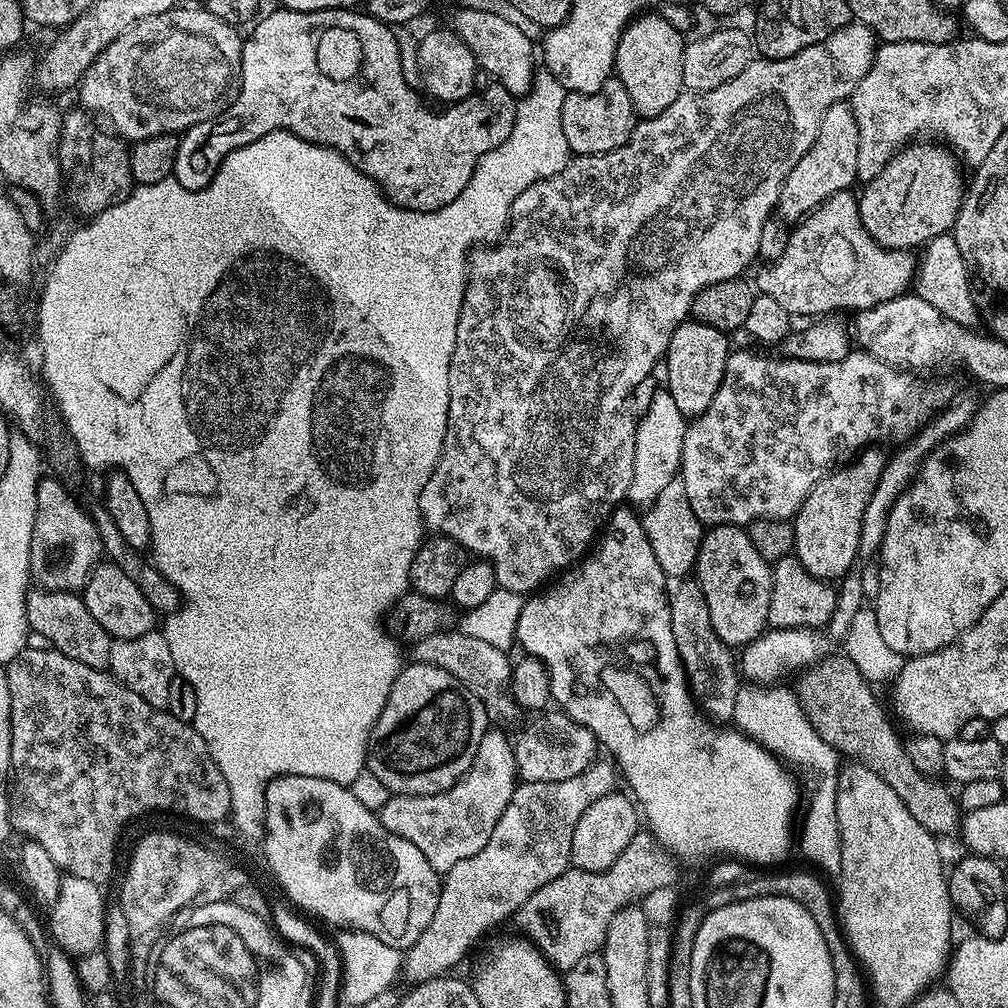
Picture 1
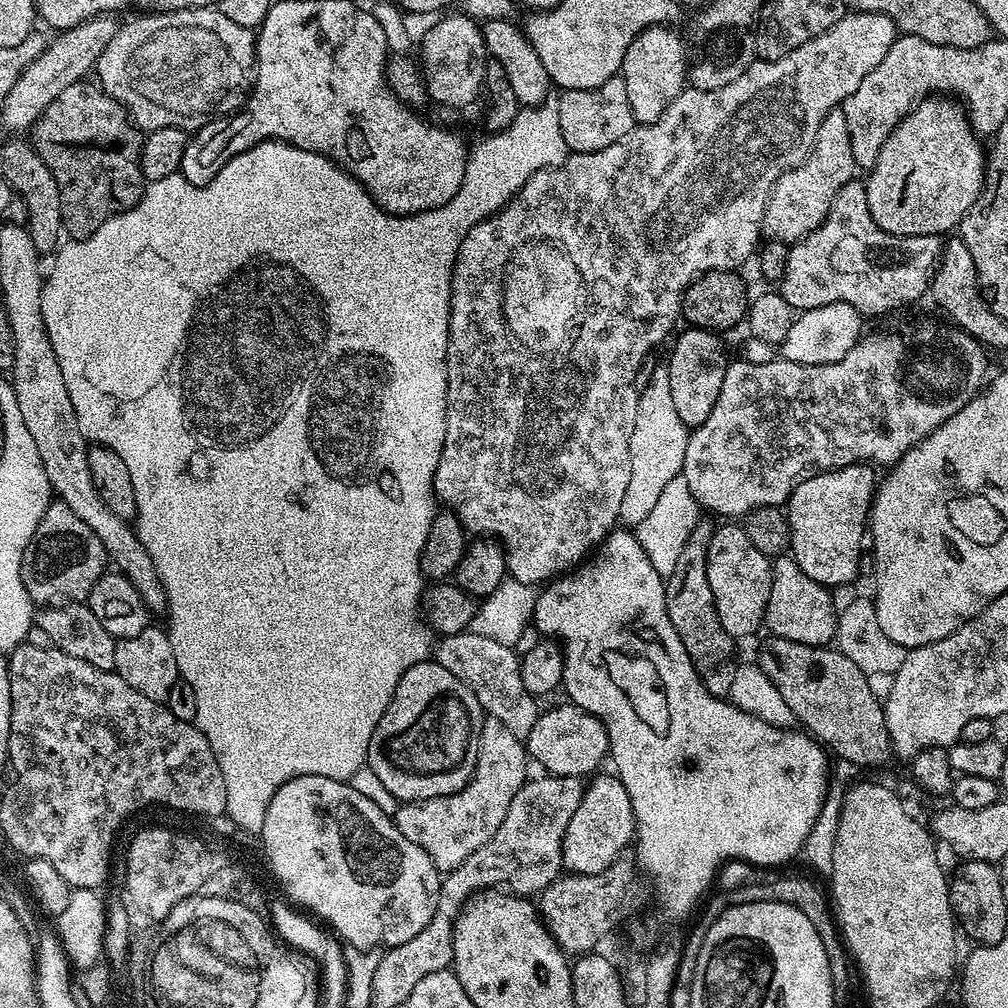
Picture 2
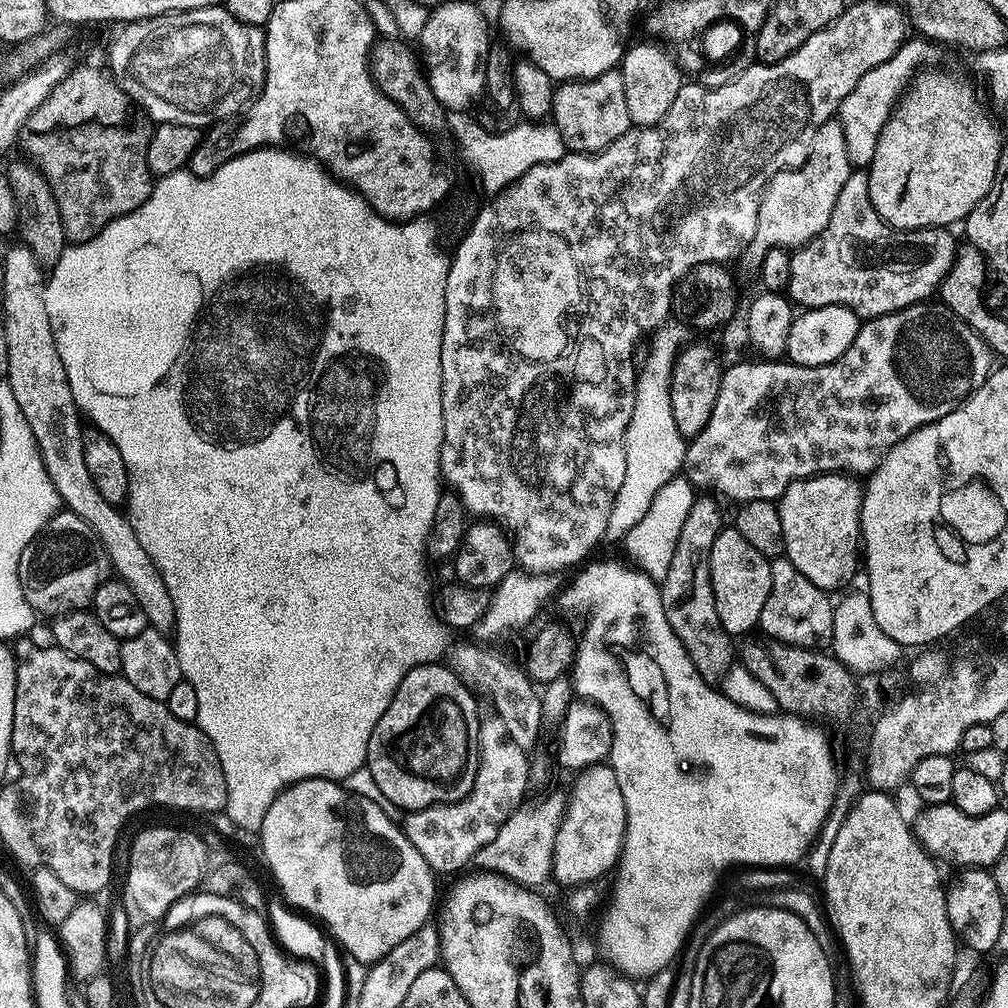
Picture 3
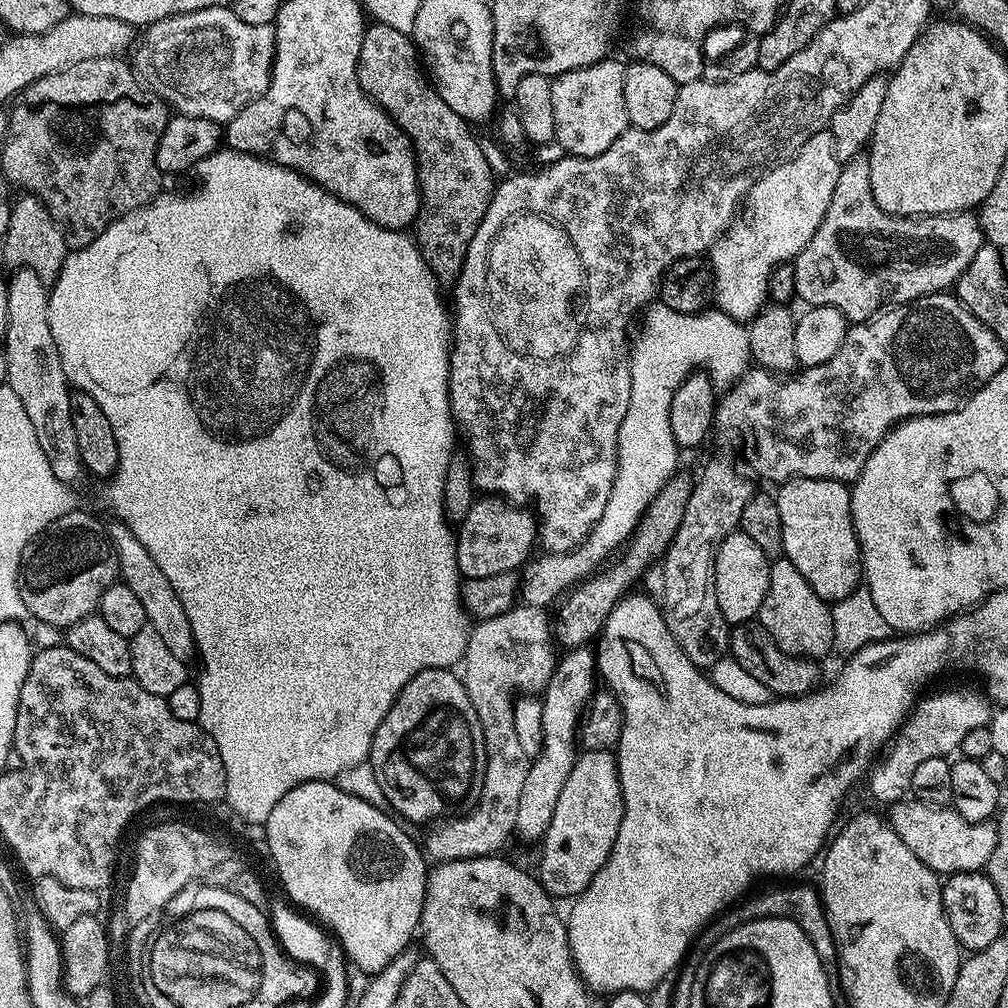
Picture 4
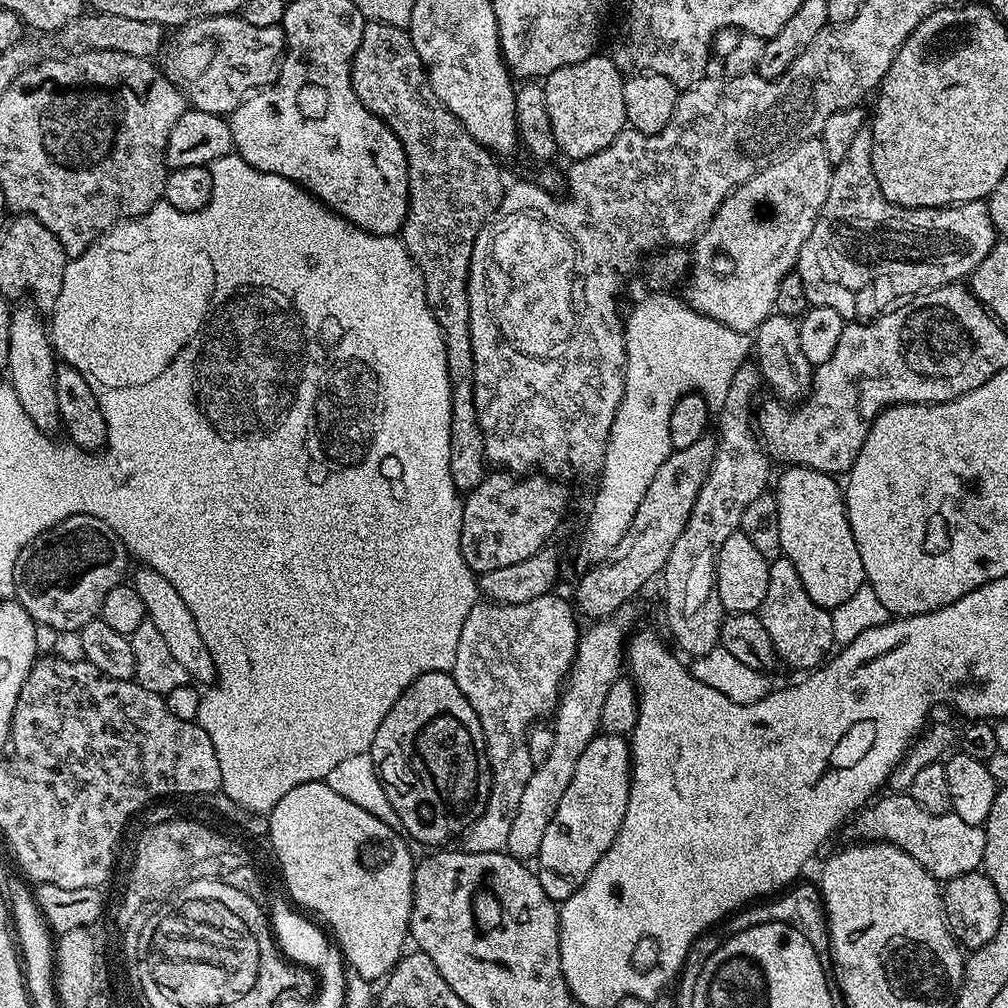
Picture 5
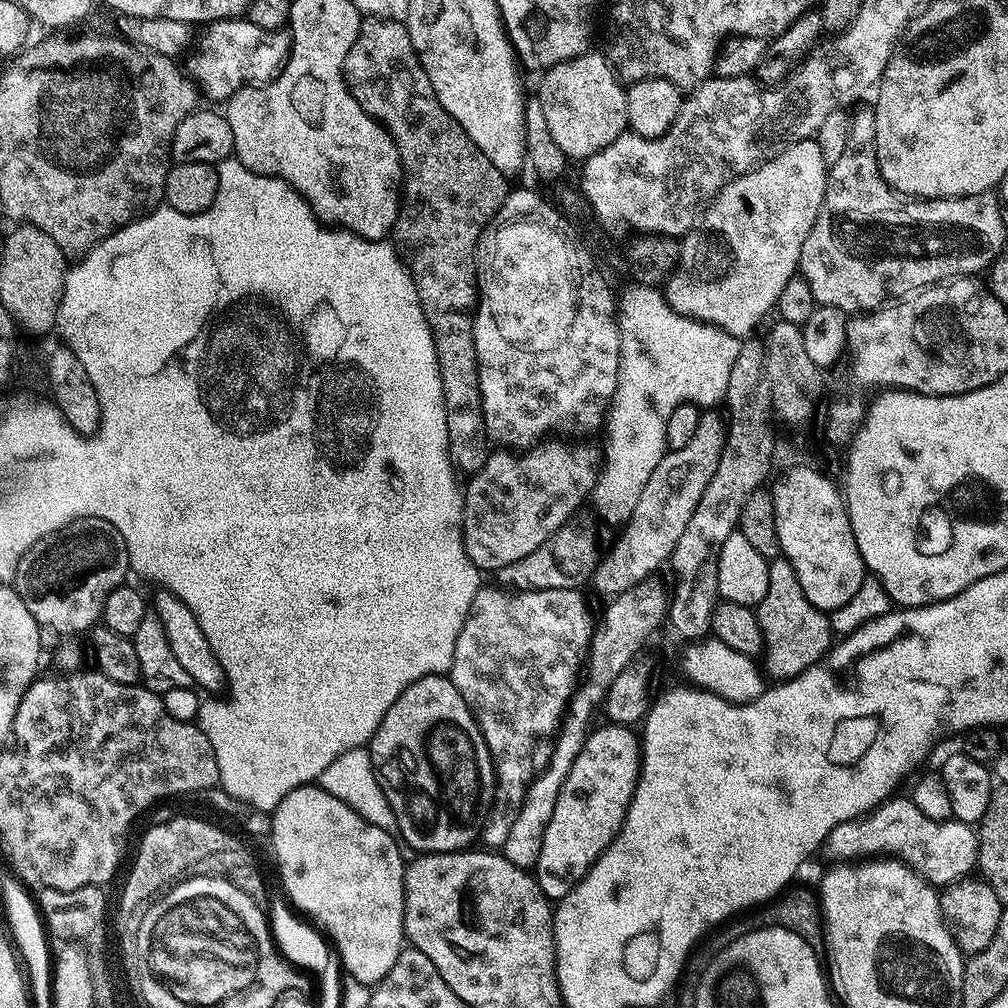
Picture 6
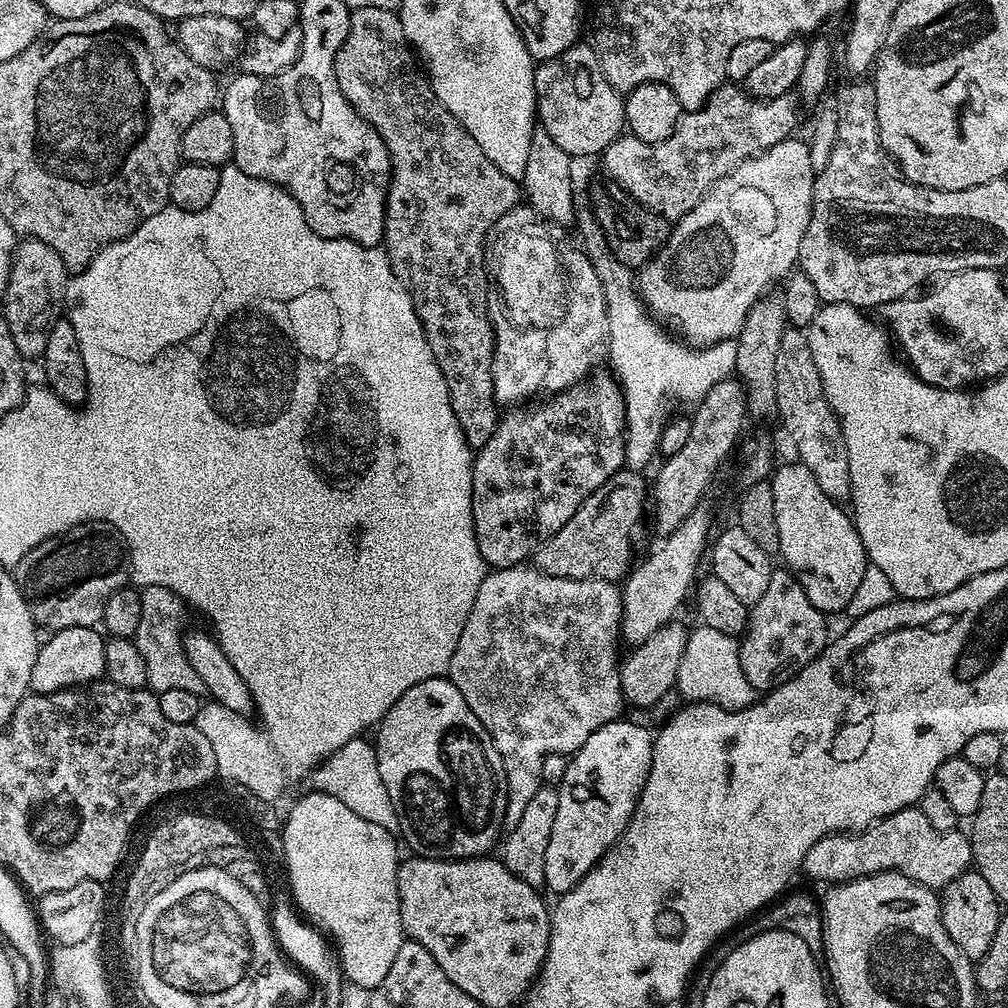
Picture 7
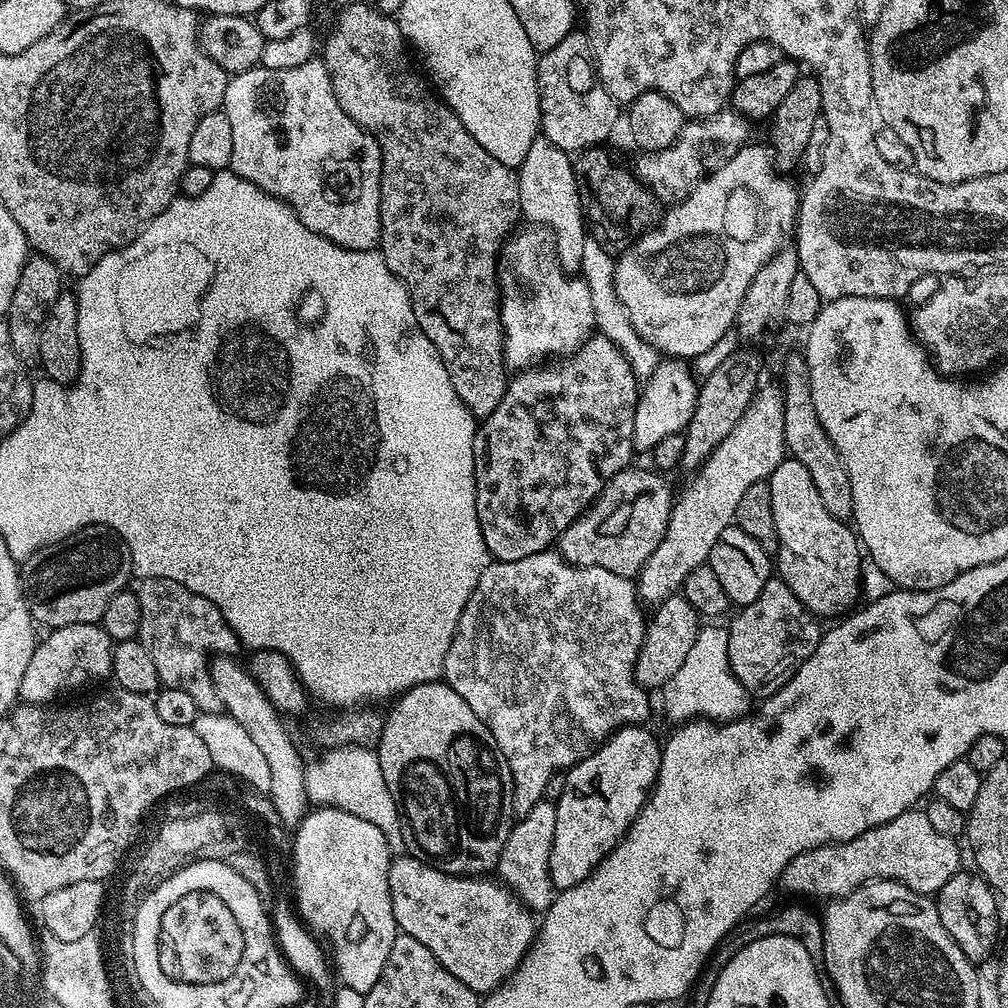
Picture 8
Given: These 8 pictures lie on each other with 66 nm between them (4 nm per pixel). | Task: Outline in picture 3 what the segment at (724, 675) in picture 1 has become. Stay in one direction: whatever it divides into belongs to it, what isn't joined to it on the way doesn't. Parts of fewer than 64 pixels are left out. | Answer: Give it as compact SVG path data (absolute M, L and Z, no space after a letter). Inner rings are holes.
M708 494L697 495L678 535L666 578L660 584L666 622L670 622L674 634L678 634L690 662L694 662L694 670L698 670L704 681L713 686L719 685L726 670L730 670L734 663L734 640L724 629L722 622L718 622L718 606L714 606L710 582L710 550L714 546L714 538L718 538L720 529L725 524L719 502L711 500Z

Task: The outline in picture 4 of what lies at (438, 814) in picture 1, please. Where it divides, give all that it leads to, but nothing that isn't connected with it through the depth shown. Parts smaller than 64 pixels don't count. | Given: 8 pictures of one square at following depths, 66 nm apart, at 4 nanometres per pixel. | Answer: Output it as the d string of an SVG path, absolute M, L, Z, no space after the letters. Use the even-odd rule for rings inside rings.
M513 606L509 612L475 621L471 625L462 661L462 679L484 731L486 766L482 794L479 802L459 818L441 819L427 829L428 837L422 840L422 844L427 855L431 859L433 856L433 861L490 856L499 853L500 847L508 839L513 839L518 818L518 797L526 782L530 759L514 746L514 696L511 692L513 688L516 694L543 693L550 682L552 671L556 669L558 648L554 643L554 624L548 621L546 613L543 607Z

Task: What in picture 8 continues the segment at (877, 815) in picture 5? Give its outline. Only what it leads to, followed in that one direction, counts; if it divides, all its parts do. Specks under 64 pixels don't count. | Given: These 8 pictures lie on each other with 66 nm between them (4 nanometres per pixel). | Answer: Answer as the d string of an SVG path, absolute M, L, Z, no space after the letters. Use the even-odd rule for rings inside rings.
M909 810L898 814L898 818L894 818L890 822L886 822L882 826L874 826L870 830L866 830L866 834L858 834L858 838L850 838L849 840L842 840L839 842L829 842L806 850L802 854L798 854L798 858L794 858L784 868L784 873L781 874L778 881L779 887L785 888L788 892L793 892L793 897L804 898L800 896L828 896L827 898L839 898L842 896L849 896L854 890L858 890L863 884L871 884L874 880L897 880L900 884L905 884L910 890L914 890L923 896L932 896L939 892L942 886L946 886L946 882L950 882L950 878L954 878L954 874L961 871L962 864L960 864L960 848L956 840L946 838L946 834L938 834L938 830L934 830L934 826L930 826L930 822L924 817L923 811Z

